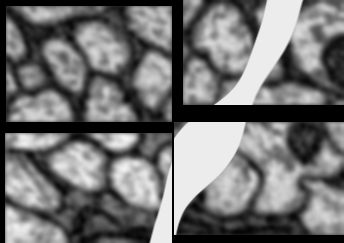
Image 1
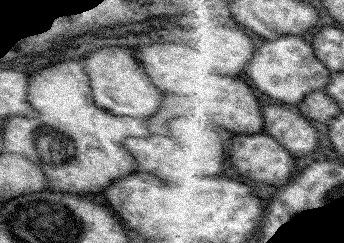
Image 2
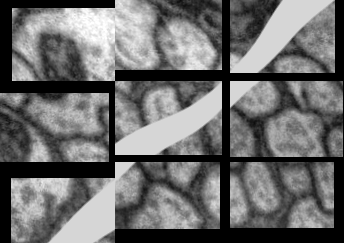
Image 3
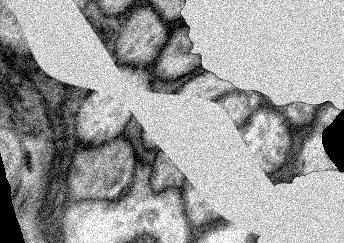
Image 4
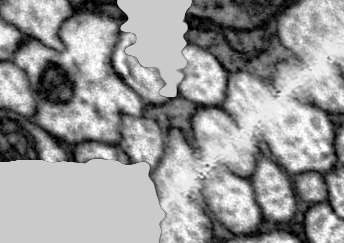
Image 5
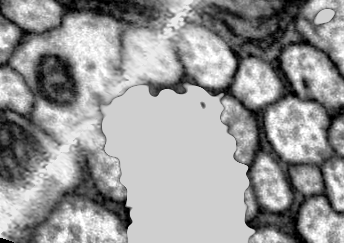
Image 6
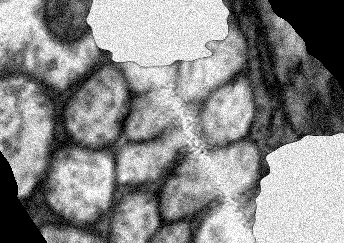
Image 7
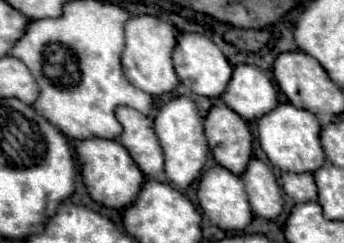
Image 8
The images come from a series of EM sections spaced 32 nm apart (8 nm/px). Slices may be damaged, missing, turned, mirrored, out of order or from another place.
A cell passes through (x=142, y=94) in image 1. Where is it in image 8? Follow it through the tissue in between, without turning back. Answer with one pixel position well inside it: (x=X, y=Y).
(x=180, y=128)

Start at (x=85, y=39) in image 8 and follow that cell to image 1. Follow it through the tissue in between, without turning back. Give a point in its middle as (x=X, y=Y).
(x=267, y=138)

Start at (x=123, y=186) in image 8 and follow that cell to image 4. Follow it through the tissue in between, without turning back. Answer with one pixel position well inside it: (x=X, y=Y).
(x=266, y=140)

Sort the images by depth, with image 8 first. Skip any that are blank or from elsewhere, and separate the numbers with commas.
8, 3, 6, 4, 2, 7, 5, 1

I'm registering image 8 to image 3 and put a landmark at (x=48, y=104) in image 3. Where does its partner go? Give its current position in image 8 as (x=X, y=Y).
(x=60, y=99)

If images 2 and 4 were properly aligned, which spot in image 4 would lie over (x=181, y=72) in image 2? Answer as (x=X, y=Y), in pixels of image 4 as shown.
(x=112, y=108)

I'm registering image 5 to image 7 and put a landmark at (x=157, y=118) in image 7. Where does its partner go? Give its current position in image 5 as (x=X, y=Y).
(x=147, y=138)

